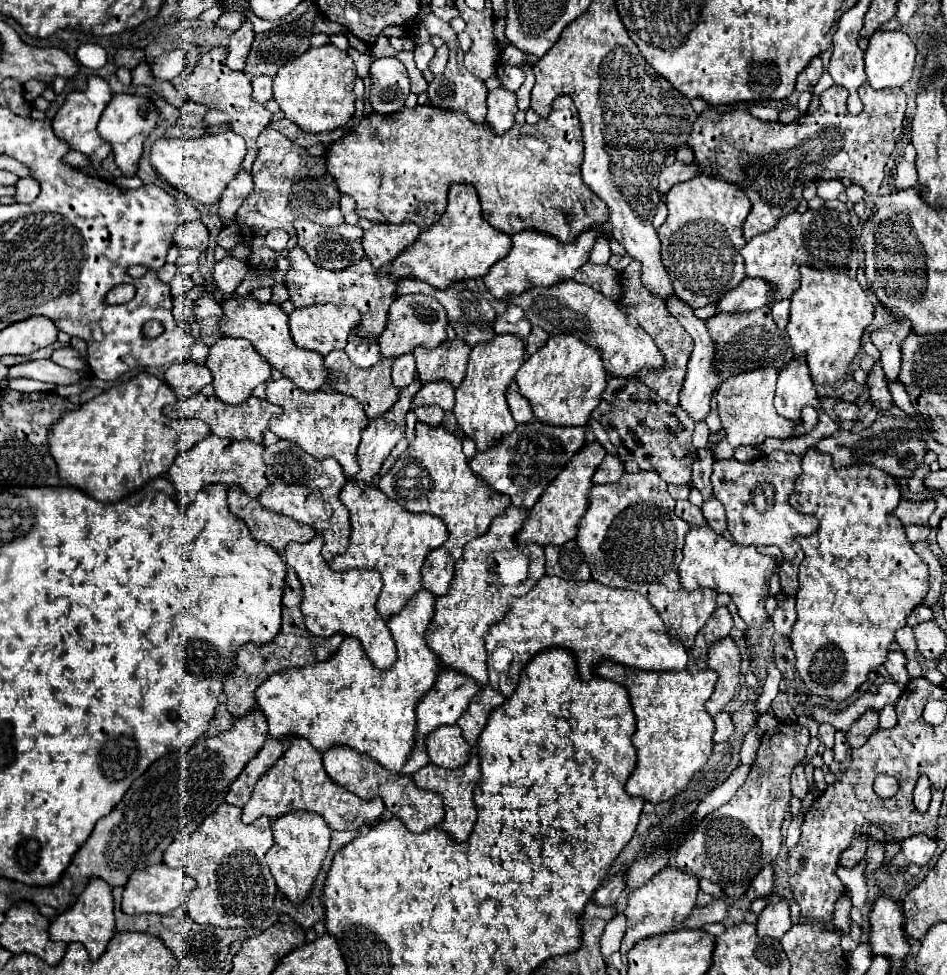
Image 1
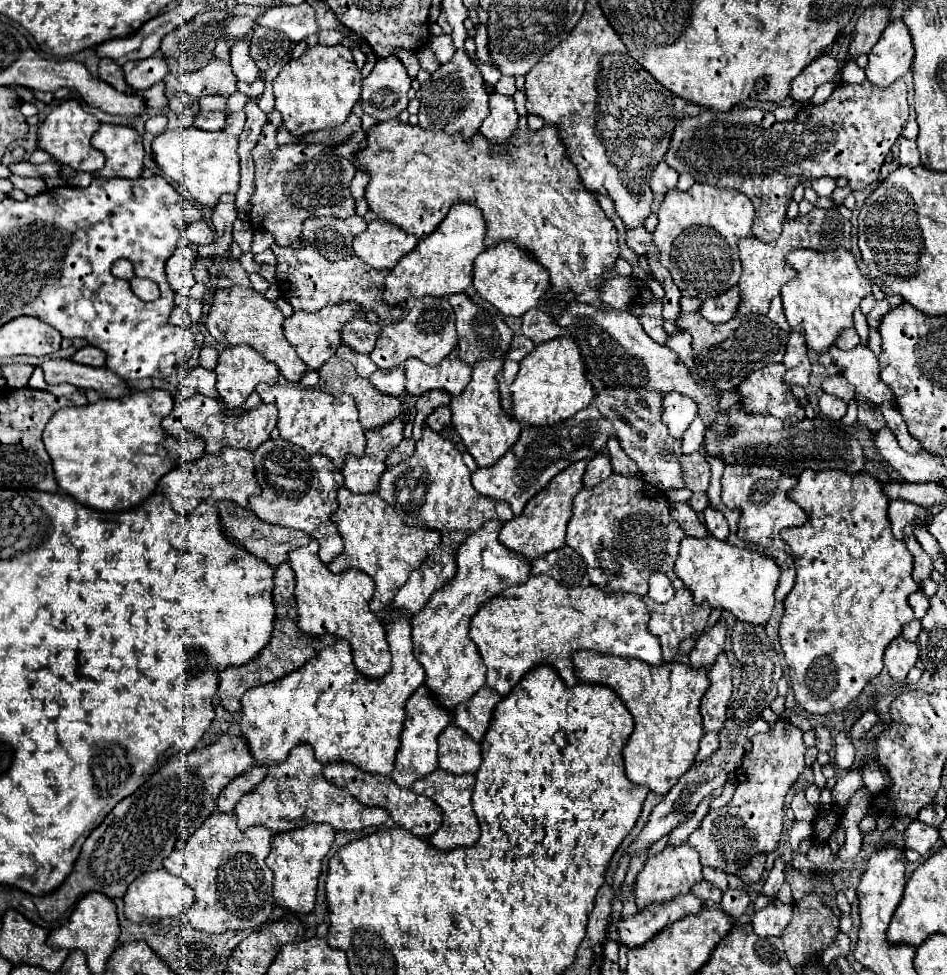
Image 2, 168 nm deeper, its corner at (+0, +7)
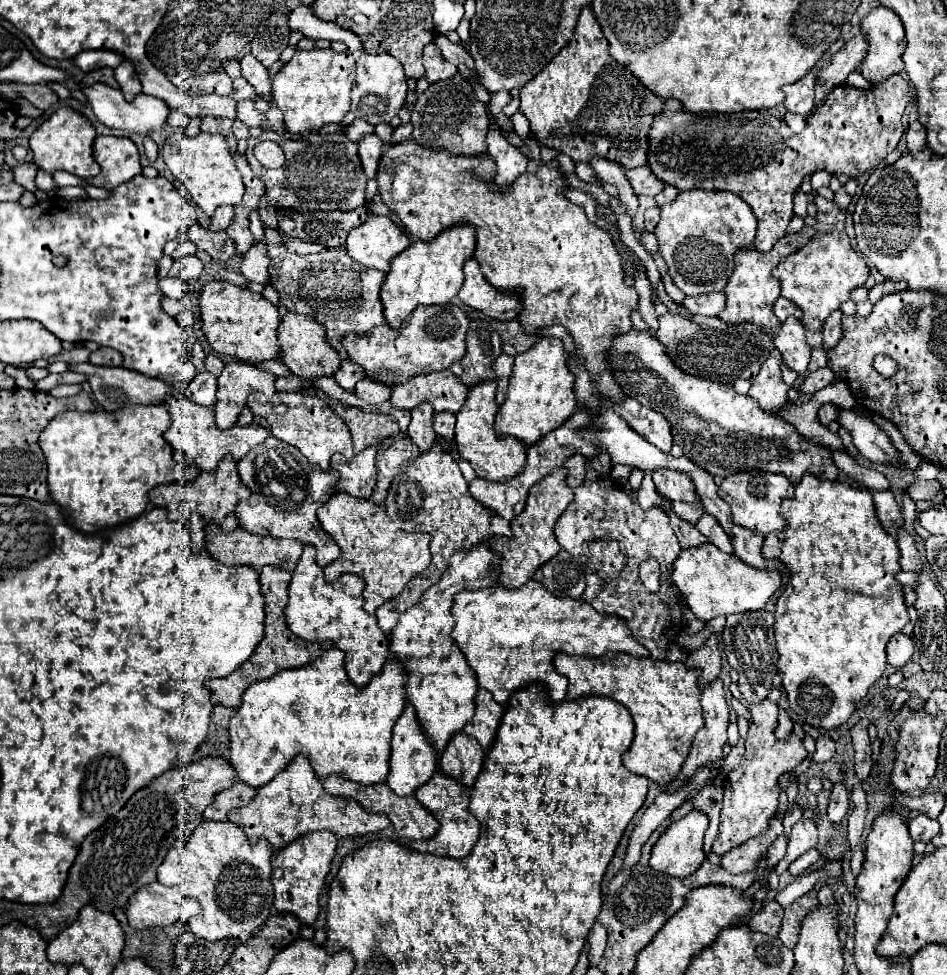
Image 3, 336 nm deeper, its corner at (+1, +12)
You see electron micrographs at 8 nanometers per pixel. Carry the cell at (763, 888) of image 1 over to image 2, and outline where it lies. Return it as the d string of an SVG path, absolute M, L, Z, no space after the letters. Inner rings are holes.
M760 853L758 857L754 857L752 861L746 863L746 867L738 873L738 877L746 885L754 885L754 883L758 883L764 877L764 871L766 871L766 855Z

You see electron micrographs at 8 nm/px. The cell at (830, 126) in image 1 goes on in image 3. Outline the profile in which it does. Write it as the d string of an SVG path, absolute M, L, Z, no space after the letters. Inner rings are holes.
M899 74L869 90L847 84L837 86L807 118L801 134L791 132L783 120L765 112L693 114L667 110L655 118L647 134L647 166L661 182L675 186L679 192L701 188L729 190L741 196L759 222L755 248L769 252L785 236L793 218L793 196L803 178L819 170L815 160L821 160L823 170L831 174L843 172L849 178L857 178L879 166L897 148L905 132L903 114L913 100L911 94L911 84Z

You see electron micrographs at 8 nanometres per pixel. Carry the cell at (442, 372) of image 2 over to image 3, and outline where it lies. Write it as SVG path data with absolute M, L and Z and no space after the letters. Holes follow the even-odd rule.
M443 370L427 376L415 376L409 382L393 388L389 402L401 410L413 410L419 404L429 402L435 412L447 410L457 414L465 404L465 398L467 388L463 388L463 382L449 370Z

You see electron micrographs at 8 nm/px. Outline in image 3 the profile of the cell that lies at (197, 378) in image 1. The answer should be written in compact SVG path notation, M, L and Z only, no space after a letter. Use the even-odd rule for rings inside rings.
M203 372L191 380L191 384L185 390L185 396L195 404L213 408L217 400L215 392L217 392L217 378L211 372Z

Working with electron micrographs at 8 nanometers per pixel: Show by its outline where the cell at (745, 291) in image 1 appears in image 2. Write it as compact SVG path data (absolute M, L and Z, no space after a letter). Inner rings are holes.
M732 287L728 289L728 293L722 293L720 297L706 299L702 303L700 313L712 323L726 323L736 315L738 307L740 307L740 289Z

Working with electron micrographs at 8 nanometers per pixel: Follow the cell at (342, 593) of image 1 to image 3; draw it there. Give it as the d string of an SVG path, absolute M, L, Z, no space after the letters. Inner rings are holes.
M305 546L297 568L293 570L289 602L285 606L287 626L295 636L307 642L331 640L345 652L347 676L359 688L367 686L389 658L389 638L379 630L375 616L369 616L363 610L363 590L365 582L355 574L343 574L337 582L329 584L323 576L323 568L315 562L315 548Z

